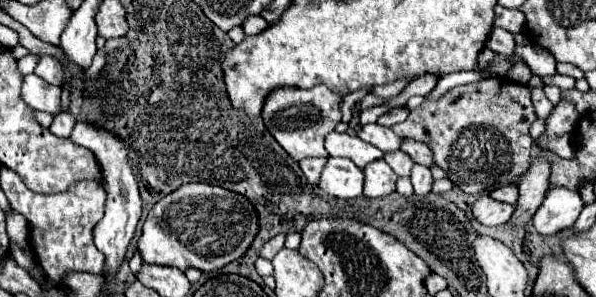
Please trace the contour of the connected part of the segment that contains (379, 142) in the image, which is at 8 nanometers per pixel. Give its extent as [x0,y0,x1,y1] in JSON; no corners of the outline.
[357,123,401,151]

